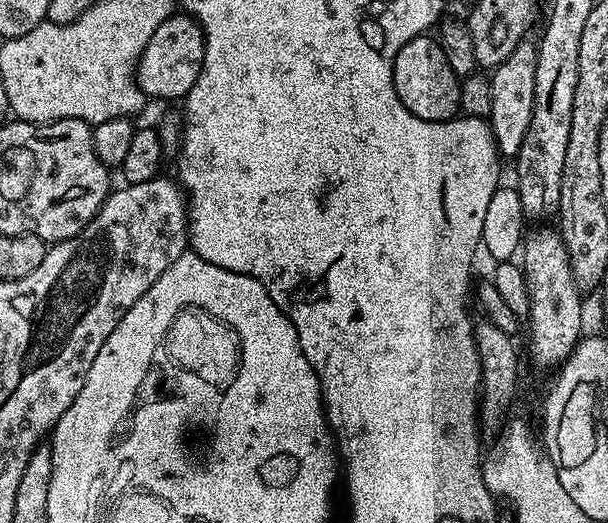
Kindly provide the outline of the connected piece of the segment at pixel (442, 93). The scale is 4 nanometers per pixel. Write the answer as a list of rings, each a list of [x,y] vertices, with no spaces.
[[[435,37],[411,38],[402,44],[392,65],[392,75],[398,100],[402,100],[402,104],[414,112],[414,116],[431,122],[446,122],[449,118],[457,117],[460,110],[461,79],[451,70],[443,48]]]

